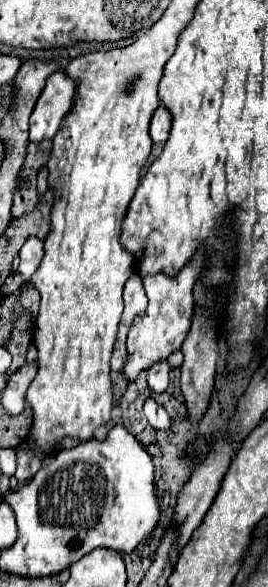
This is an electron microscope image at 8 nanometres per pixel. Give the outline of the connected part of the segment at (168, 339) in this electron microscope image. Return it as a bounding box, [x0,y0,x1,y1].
[122,249,204,381]

